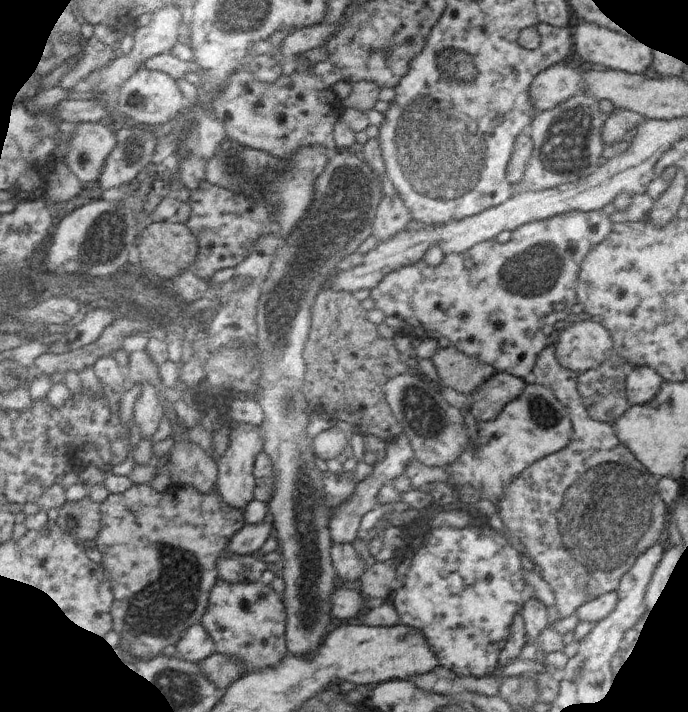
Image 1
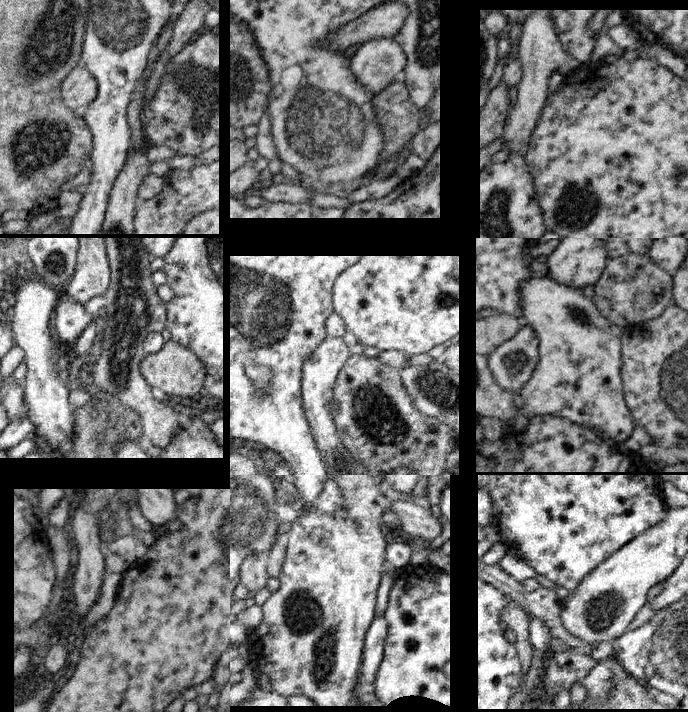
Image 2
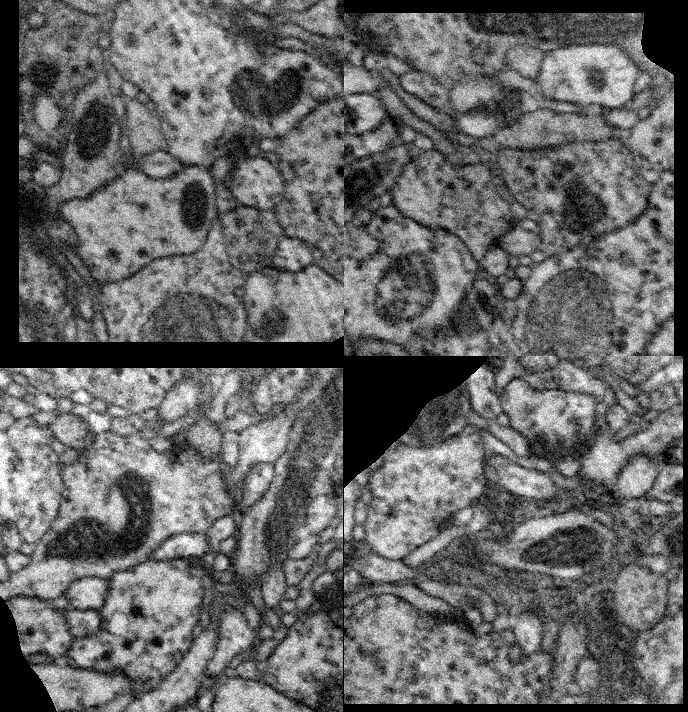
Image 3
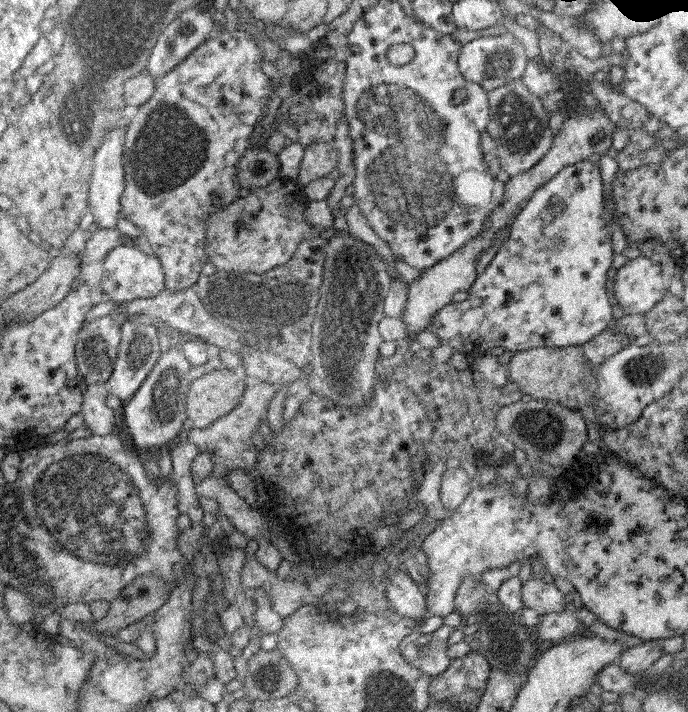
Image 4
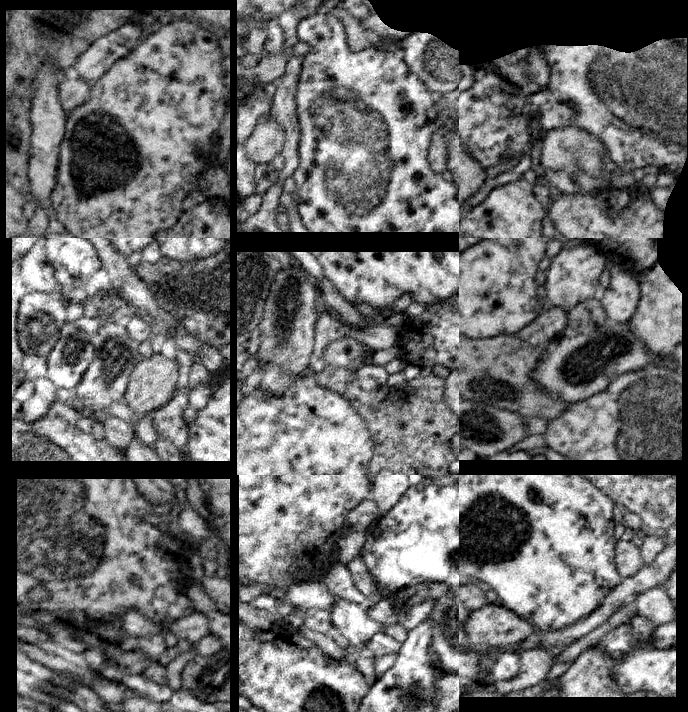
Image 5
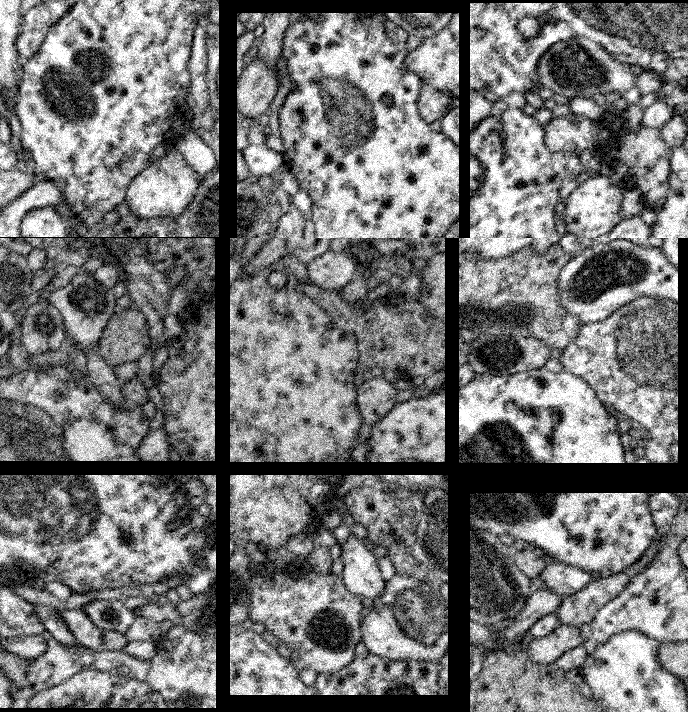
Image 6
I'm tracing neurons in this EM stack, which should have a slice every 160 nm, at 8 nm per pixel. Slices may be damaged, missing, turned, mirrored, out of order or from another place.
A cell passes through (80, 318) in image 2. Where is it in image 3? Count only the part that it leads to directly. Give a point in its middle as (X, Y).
(640, 474)

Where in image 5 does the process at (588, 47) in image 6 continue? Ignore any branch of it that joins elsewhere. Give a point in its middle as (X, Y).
(570, 149)

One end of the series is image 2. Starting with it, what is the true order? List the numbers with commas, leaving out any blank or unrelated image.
2, 3, 1, 4, 5, 6

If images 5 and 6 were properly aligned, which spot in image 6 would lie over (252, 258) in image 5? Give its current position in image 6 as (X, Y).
(241, 205)

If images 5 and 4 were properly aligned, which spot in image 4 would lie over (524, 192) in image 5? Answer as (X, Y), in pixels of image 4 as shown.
(591, 166)

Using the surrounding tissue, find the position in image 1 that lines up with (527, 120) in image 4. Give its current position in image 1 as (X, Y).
(575, 148)

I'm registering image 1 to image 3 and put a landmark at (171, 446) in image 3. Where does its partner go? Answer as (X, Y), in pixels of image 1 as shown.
(167, 479)

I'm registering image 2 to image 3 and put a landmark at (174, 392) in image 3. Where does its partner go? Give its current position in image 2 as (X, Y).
(235, 548)

